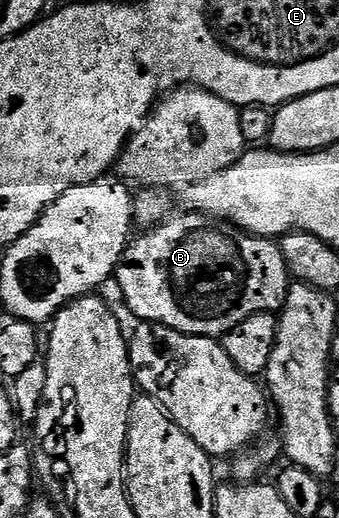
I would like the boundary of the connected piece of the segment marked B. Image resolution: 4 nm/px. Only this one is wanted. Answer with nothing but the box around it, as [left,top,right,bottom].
[114,209,290,337]

